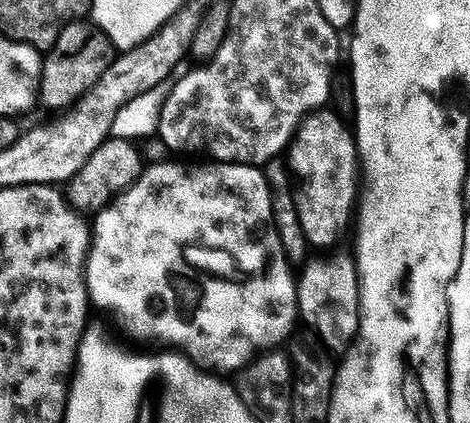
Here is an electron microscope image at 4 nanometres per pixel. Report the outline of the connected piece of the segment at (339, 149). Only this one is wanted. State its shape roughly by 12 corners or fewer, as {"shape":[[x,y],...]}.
{"shape":[[331,109],[288,148],[311,248],[330,244],[360,187],[358,144]]}

